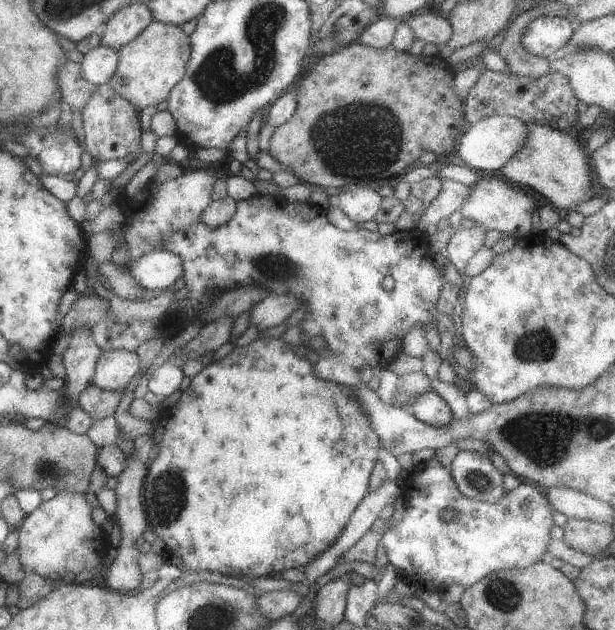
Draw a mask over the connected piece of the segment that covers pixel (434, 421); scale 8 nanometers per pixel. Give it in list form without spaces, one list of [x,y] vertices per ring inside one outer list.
[[[433,390],[418,395],[415,401],[407,407],[415,419],[430,426],[447,426],[452,422],[452,413],[443,398]]]

